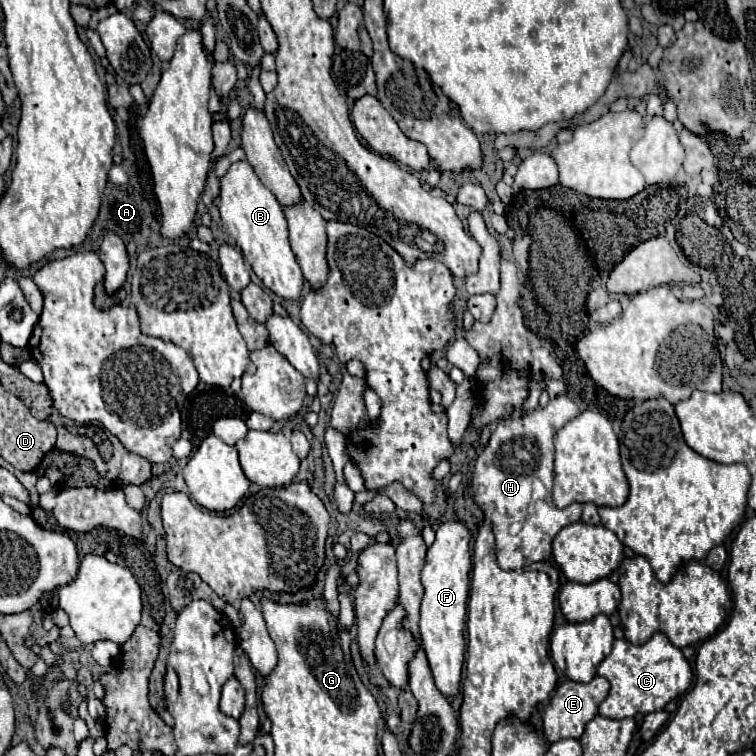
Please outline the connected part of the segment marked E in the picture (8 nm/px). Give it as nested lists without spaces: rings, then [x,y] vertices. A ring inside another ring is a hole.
[[[595,676],[587,684],[579,684],[573,680],[565,680],[563,684],[559,684],[543,714],[545,738],[549,742],[557,742],[563,738],[581,738],[581,734],[585,732],[585,724],[597,716],[597,708],[607,698],[607,694],[609,694],[609,682],[601,676]]]

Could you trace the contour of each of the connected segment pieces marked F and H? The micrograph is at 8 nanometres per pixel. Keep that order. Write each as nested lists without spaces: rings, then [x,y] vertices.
[[[445,522],[437,528],[437,538],[427,550],[421,582],[425,596],[421,602],[421,646],[427,654],[435,686],[445,698],[453,698],[459,692],[461,670],[465,658],[465,618],[467,618],[467,596],[469,596],[469,572],[471,534],[461,522]]]
[[[557,396],[549,400],[545,408],[535,408],[525,416],[515,416],[499,422],[497,430],[491,434],[487,448],[479,454],[473,466],[473,496],[475,502],[483,508],[487,520],[493,526],[497,540],[497,562],[503,570],[515,570],[529,566],[533,562],[551,558],[551,540],[569,524],[575,524],[581,518],[581,504],[571,504],[563,510],[553,506],[551,486],[553,486],[553,436],[555,432],[579,416],[579,408],[567,396]]]

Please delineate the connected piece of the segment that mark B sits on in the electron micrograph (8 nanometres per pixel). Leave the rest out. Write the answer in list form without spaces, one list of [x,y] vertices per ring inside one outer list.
[[[249,162],[231,164],[227,174],[219,180],[221,188],[221,220],[227,232],[235,238],[245,260],[251,264],[257,278],[277,296],[287,302],[295,302],[303,290],[303,272],[289,246],[287,220],[279,200],[261,184]]]

